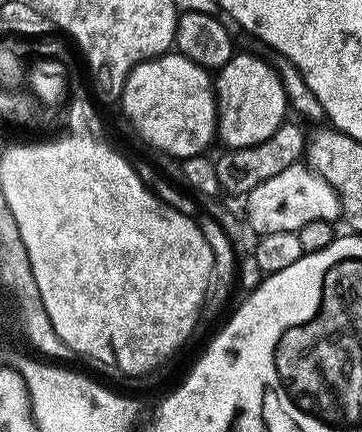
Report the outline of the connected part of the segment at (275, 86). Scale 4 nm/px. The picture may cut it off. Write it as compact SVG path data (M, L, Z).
M236 53L223 67L217 68L216 78L213 80L216 92L216 104L218 106L216 135L219 140L226 142L227 148L251 147L260 145L260 141L268 141L276 129L280 129L288 119L288 104L284 85L280 85L280 77L270 68L265 58L260 59L256 55L242 55Z

